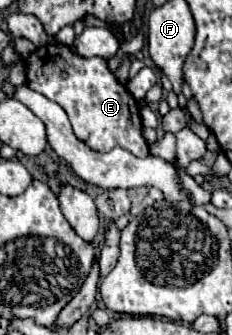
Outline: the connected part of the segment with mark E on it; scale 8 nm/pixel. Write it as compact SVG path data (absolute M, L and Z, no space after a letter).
M51 41L45 43L41 47L37 47L27 59L27 87L45 95L49 101L57 103L59 107L65 109L73 133L79 141L83 141L85 145L89 145L95 151L111 151L113 147L123 147L127 151L131 151L137 157L147 157L149 155L149 145L143 137L143 125L141 125L141 117L139 117L139 103L129 95L129 91L117 81L117 77L113 75L113 71L107 65L107 59L103 57L81 57L73 47Z

